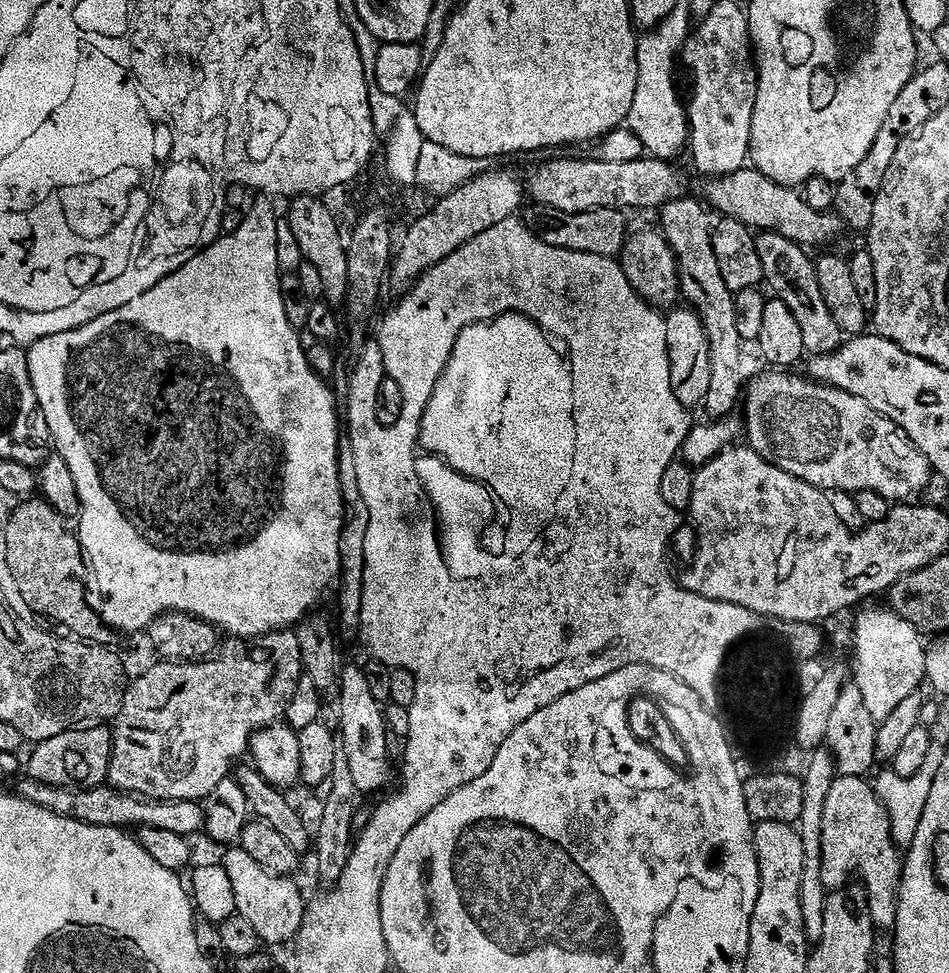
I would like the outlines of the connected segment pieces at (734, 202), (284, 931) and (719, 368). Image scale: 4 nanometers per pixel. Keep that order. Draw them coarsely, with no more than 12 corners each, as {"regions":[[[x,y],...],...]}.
{"regions":[[[745,166],[711,181],[721,217],[790,242],[828,244],[842,220]],[[246,850],[222,863],[238,915],[265,945],[291,945],[306,911],[295,879]],[[677,198],[659,213],[680,295],[710,342],[703,411],[728,418],[750,379],[713,217]]]}

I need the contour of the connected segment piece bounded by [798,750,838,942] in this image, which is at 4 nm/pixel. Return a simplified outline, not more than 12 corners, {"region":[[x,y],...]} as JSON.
{"region":[[828,750],[811,753],[802,772],[798,821],[806,866],[802,922],[822,938],[829,889],[822,882],[822,814],[838,775]]}

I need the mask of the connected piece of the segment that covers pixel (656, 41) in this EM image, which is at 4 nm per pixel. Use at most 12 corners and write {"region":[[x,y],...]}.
{"region":[[679,6],[636,46],[630,128],[651,159],[690,144],[674,68],[692,30]]}

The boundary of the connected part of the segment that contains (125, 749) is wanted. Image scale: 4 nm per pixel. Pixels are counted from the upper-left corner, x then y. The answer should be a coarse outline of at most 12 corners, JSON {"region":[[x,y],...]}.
{"region":[[295,631],[127,685],[107,783],[202,802],[283,721]]}

